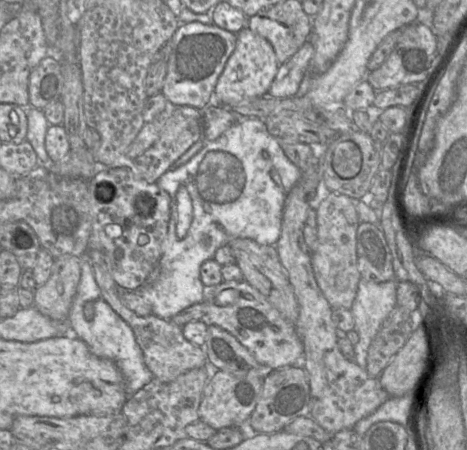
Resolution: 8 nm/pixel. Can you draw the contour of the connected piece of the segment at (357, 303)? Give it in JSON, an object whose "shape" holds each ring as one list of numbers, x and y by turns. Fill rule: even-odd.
{"shape":[[360,278,354,302,350,308,354,329,359,341,354,346,355,362,363,369,367,366,367,354,371,342,396,304,398,281,394,278,386,282,375,283]]}

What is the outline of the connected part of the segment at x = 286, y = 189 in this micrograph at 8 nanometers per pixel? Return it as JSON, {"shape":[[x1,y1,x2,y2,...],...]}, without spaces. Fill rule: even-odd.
{"shape":[[247,117,238,120,230,128,228,128,220,137,214,141,206,141,204,147,194,155,189,161,183,165,168,170,156,181,159,188,165,190,171,199,170,205,170,216,168,223,168,231,165,239,162,242,161,255,158,261,159,276,151,284,144,284,141,288,137,290,139,294,151,305,152,314,160,318,170,320,173,316,184,310,185,308,203,301,203,288,204,284,200,279,200,267,201,265,209,259,213,259,216,250,224,245,227,245,231,240,236,238,248,238,256,241,259,244,275,245,280,238,281,234,281,224,282,224,282,214,284,208,284,202,291,191,291,189,297,184,301,177,301,171,287,158,284,154,282,147,278,144,277,140,267,131,267,127,264,120],[180,186,186,187,192,201,193,206,193,218,187,234,184,238,178,238,176,233,177,226,177,191]]}

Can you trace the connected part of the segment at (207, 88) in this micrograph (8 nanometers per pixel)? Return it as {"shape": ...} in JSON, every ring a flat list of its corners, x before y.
{"shape":[[180,24,170,39,167,73,161,93,169,105,187,105,203,110,214,100,214,88,236,46,237,34,214,24]]}

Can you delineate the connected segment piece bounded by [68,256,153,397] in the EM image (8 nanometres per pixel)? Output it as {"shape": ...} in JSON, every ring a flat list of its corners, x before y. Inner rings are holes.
{"shape":[[86,256,80,257,80,267,81,278,68,316,70,331,72,335,84,341,94,355,109,359,117,365,124,378,127,397,132,396,151,381,153,374,144,362,142,350,136,342,131,327,102,297,90,259],[86,303,92,303,93,305,94,317,92,320,86,320,84,317]]}

